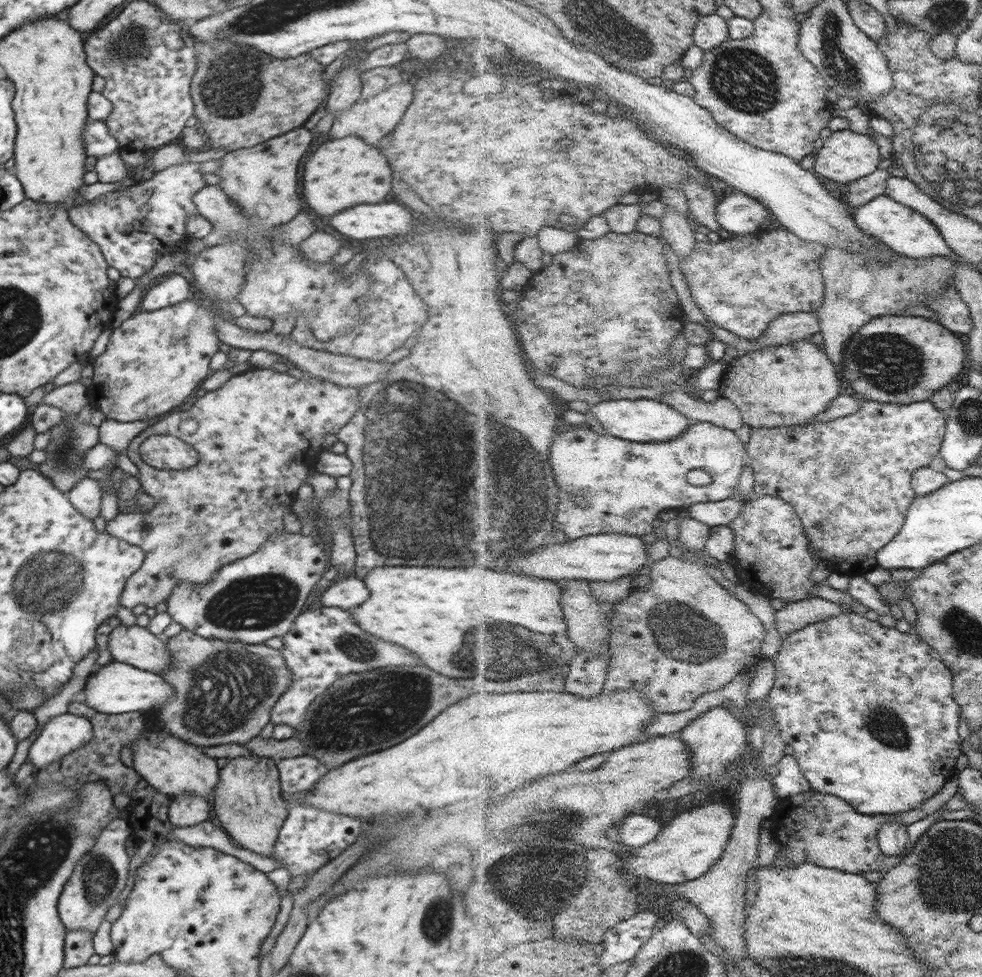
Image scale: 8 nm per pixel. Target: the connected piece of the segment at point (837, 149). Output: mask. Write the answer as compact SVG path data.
M844 129L836 131L825 142L824 147L816 156L817 165L816 172L821 177L832 179L837 184L853 183L861 178L874 174L880 168L882 162L882 154L880 154L880 144L878 141L866 134L858 134L853 129Z

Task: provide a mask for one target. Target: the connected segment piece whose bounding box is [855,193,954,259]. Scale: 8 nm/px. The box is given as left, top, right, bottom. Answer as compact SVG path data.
M887 193L872 199L866 203L866 206L859 208L855 217L860 228L868 232L868 235L874 235L878 241L892 247L900 255L916 259L934 256L951 258L954 255L952 248L948 247L946 240L940 235L939 228L927 215L920 214L919 210L914 210L911 206L898 202Z

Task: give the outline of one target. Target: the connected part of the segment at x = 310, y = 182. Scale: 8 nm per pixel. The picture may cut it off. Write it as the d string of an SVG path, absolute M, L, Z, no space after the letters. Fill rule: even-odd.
M350 135L329 139L312 152L304 166L303 186L306 204L314 212L331 217L356 205L382 202L392 190L392 172L388 168L388 160L378 148L368 146L362 138Z

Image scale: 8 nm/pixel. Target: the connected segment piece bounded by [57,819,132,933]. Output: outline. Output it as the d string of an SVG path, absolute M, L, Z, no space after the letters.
M116 819L106 825L98 835L96 844L84 858L80 858L70 878L60 893L57 909L60 920L67 930L89 930L96 933L106 912L126 884L130 858L126 854L126 840L132 829L126 819Z

